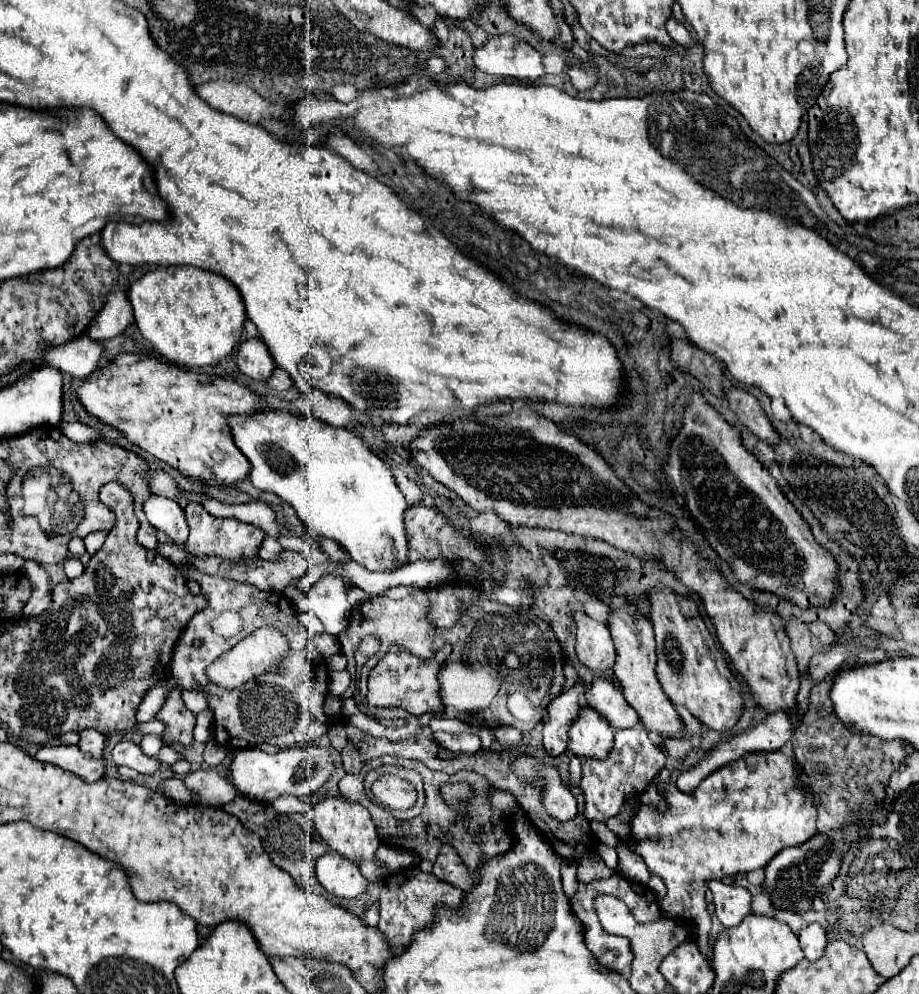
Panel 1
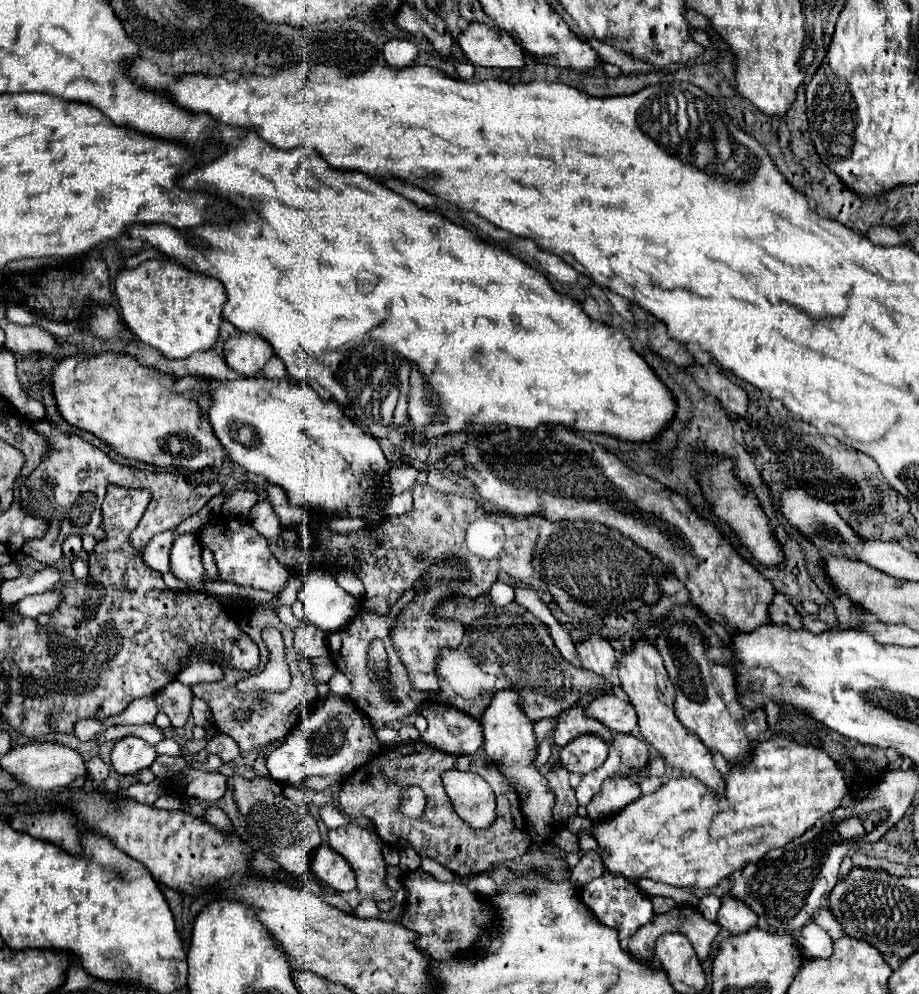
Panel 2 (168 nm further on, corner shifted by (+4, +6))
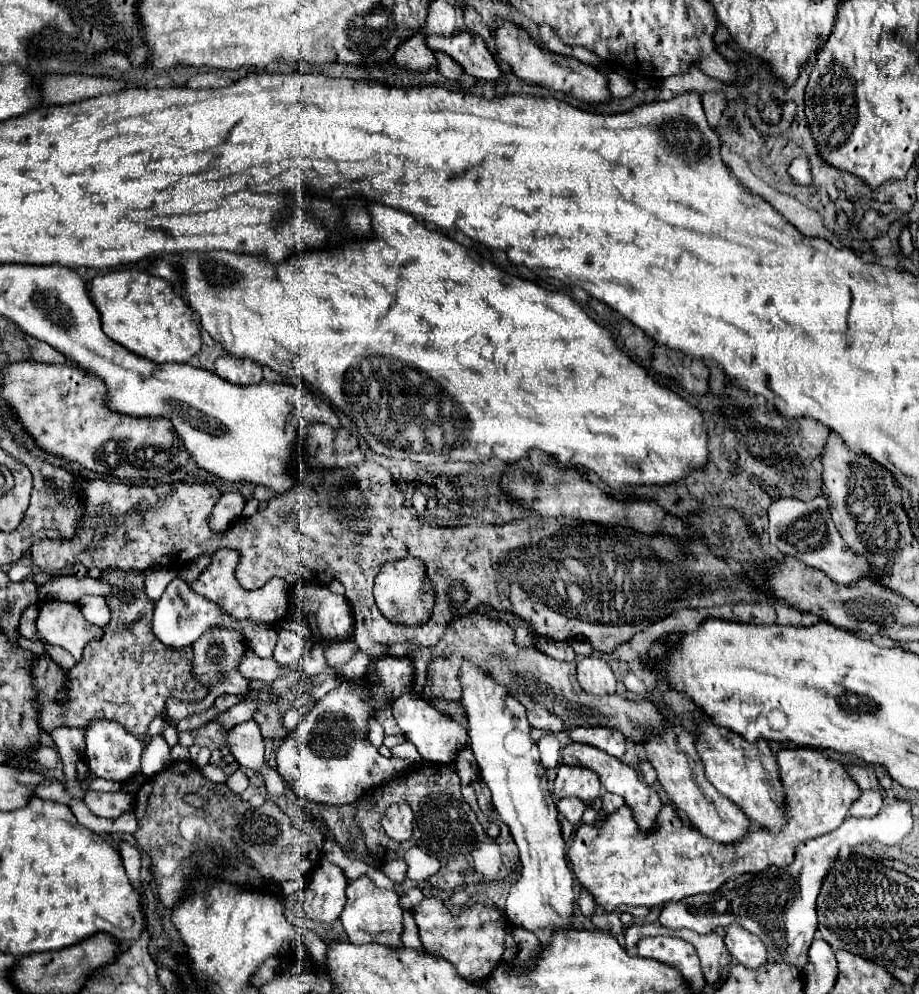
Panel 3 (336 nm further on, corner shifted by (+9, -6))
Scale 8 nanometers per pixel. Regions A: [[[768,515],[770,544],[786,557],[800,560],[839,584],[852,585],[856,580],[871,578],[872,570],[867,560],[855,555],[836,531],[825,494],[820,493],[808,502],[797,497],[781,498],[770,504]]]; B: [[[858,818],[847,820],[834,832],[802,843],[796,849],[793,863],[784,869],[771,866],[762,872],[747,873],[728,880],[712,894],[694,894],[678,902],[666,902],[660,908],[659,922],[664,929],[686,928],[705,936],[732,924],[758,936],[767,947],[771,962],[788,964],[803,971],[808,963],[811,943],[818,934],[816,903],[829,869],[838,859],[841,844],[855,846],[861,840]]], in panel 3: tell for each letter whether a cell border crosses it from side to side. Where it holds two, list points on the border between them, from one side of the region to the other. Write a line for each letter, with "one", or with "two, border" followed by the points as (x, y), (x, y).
A: one
B: one

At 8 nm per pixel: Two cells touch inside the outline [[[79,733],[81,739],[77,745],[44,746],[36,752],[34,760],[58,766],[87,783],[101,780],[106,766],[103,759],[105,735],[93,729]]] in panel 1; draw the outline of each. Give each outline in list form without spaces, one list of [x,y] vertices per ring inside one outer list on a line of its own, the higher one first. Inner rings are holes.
[[[87,729],[79,733],[81,739],[77,745],[82,753],[98,760],[103,759],[105,735],[93,729]]]
[[[47,745],[40,748],[33,758],[38,762],[58,766],[87,783],[97,782],[104,777],[105,760],[83,754],[78,745]]]

